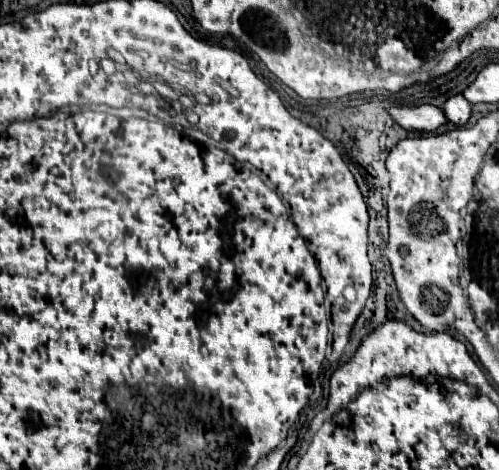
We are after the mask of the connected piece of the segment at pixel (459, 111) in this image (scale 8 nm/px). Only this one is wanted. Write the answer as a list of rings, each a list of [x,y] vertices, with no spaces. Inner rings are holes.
[[[454,95],[446,101],[444,113],[446,113],[448,121],[452,121],[454,125],[466,125],[472,109],[468,109],[468,101],[462,95]]]

